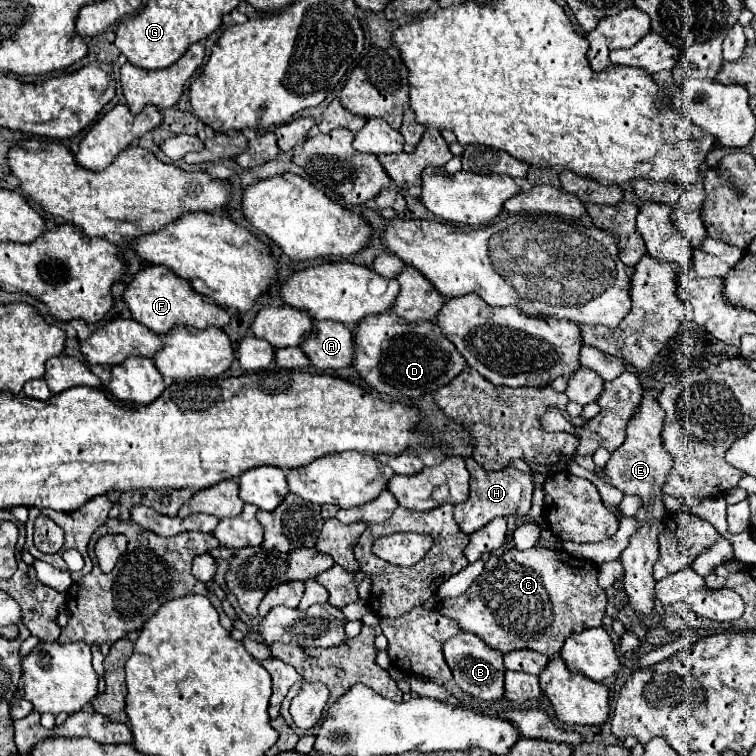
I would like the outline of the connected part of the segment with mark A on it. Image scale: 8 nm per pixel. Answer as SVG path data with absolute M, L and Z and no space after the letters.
M320 320L300 348L320 370L348 368L354 362L354 330L342 322Z

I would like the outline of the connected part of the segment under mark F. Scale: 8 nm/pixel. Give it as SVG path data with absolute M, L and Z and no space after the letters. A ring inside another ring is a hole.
M146 266L142 268L132 284L128 284L124 292L124 302L128 304L132 318L150 328L156 334L166 334L174 326L192 326L192 328L208 328L208 326L220 326L224 328L230 322L230 314L226 308L218 306L216 302L208 302L206 296L194 292L194 288L176 276L166 266Z

